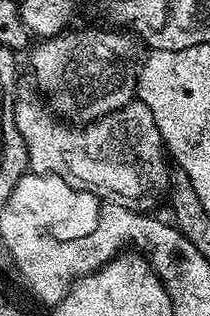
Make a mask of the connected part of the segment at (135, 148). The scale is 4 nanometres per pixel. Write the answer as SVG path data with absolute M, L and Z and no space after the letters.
M21 95L17 99L18 134L22 134L22 142L26 142L28 166L35 175L57 176L80 192L94 194L102 202L126 206L131 212L151 213L152 207L159 200L165 199L170 183L170 157L158 130L158 122L154 122L154 114L150 114L150 106L133 102L123 110L111 112L87 126L69 126L55 115L49 114L46 108L45 112L43 106L32 96Z

